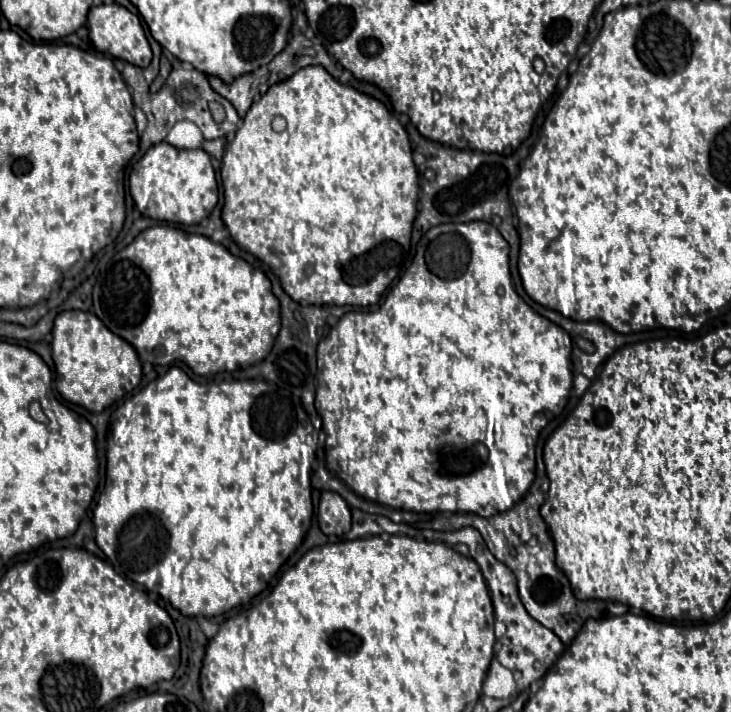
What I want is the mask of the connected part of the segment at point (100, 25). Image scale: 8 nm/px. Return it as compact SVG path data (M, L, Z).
M102 3L102 5L92 7L88 13L88 29L90 29L90 39L98 51L108 53L118 59L124 59L124 61L138 65L138 67L150 65L152 51L150 51L150 43L146 39L146 33L142 29L140 17L130 13L126 7L122 7L118 3L110 3L110 5Z

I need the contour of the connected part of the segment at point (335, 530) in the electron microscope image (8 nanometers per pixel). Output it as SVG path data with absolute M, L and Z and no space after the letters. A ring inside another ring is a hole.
M322 493L318 505L318 525L326 535L342 537L350 531L350 507L338 493Z

